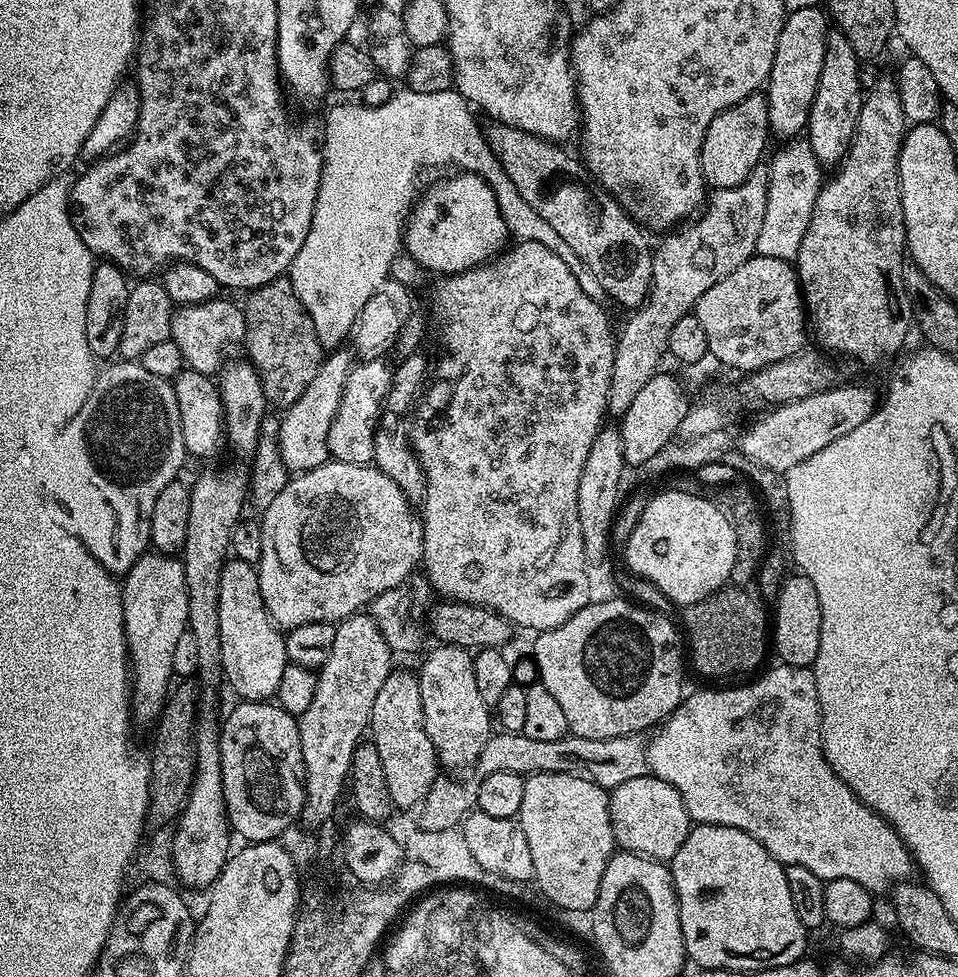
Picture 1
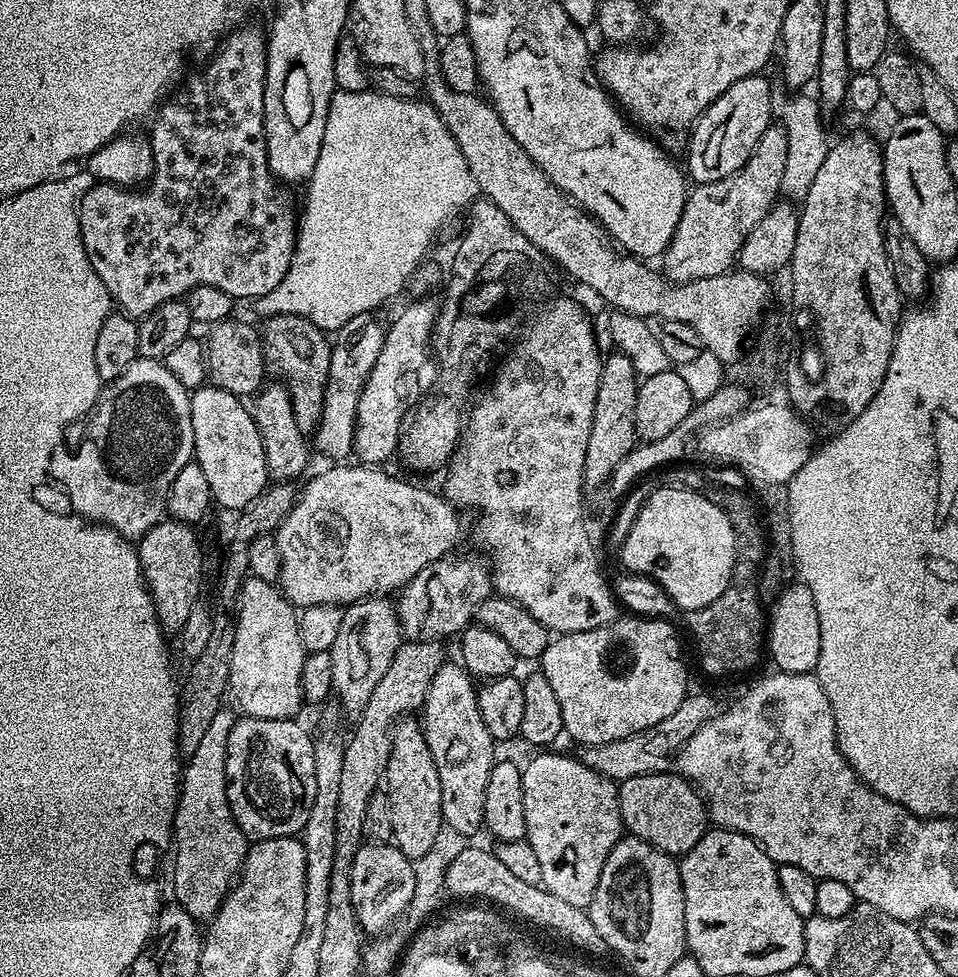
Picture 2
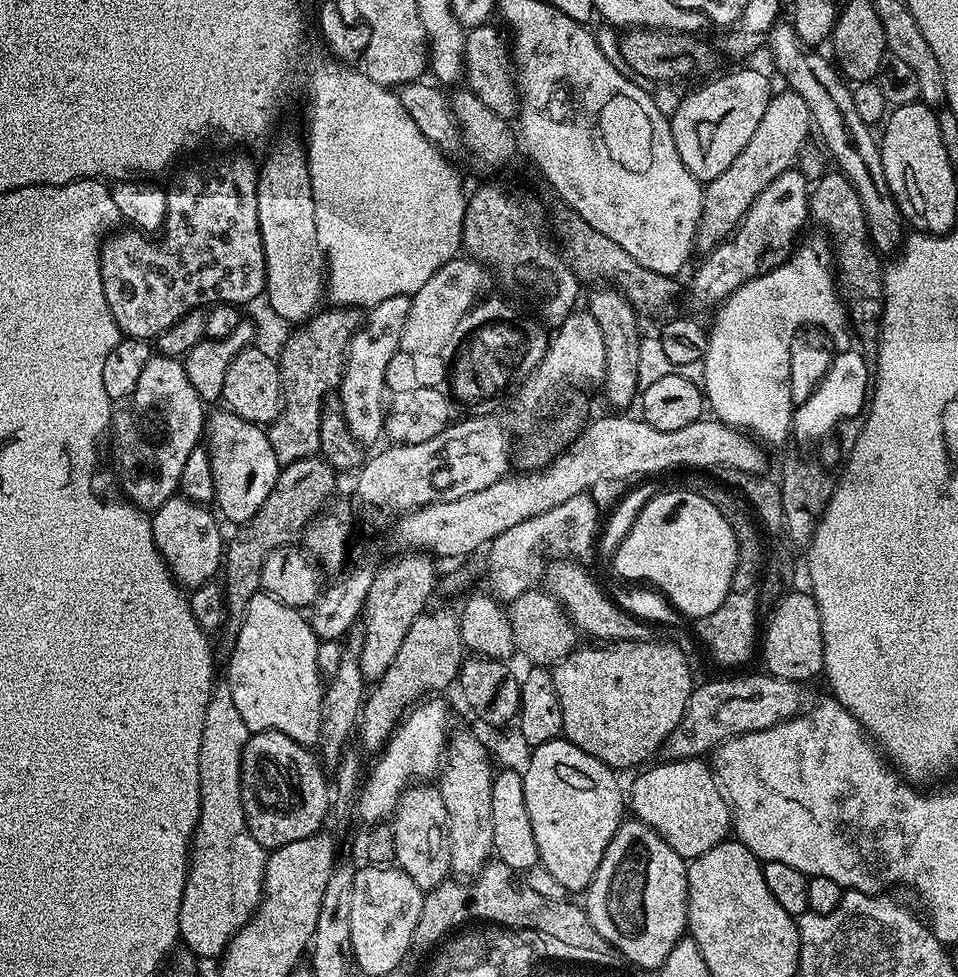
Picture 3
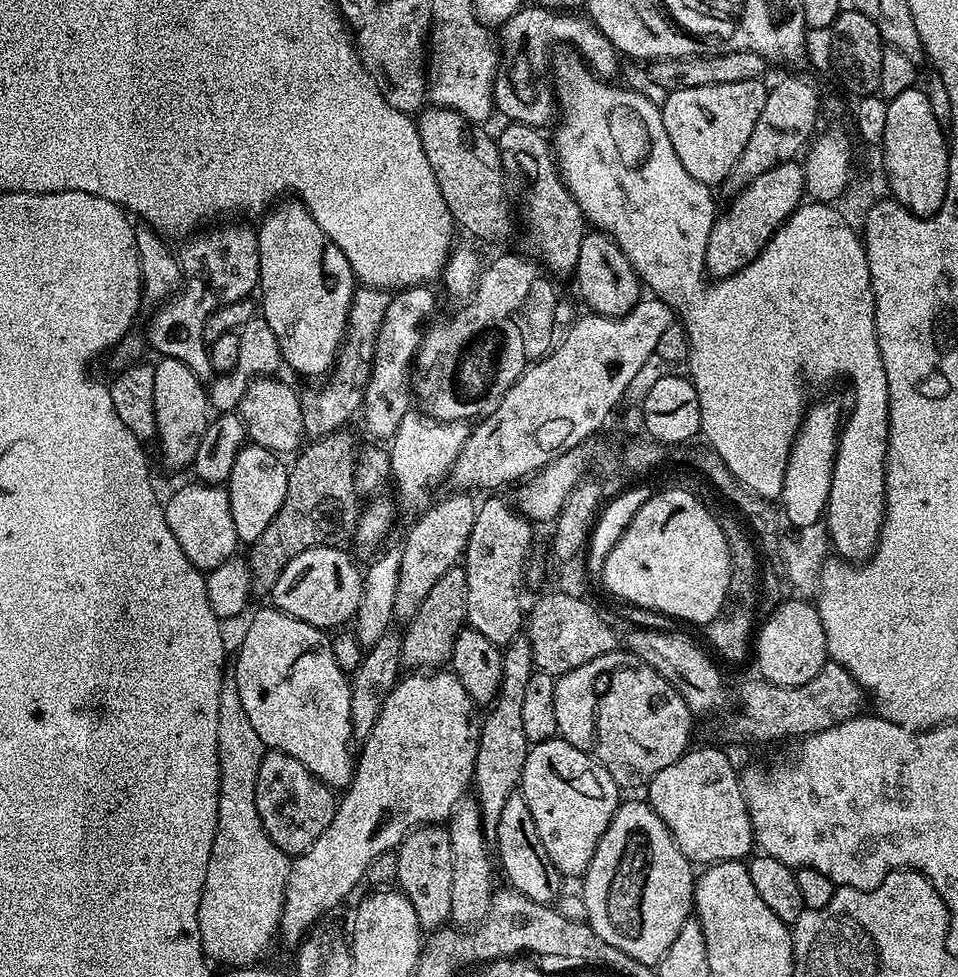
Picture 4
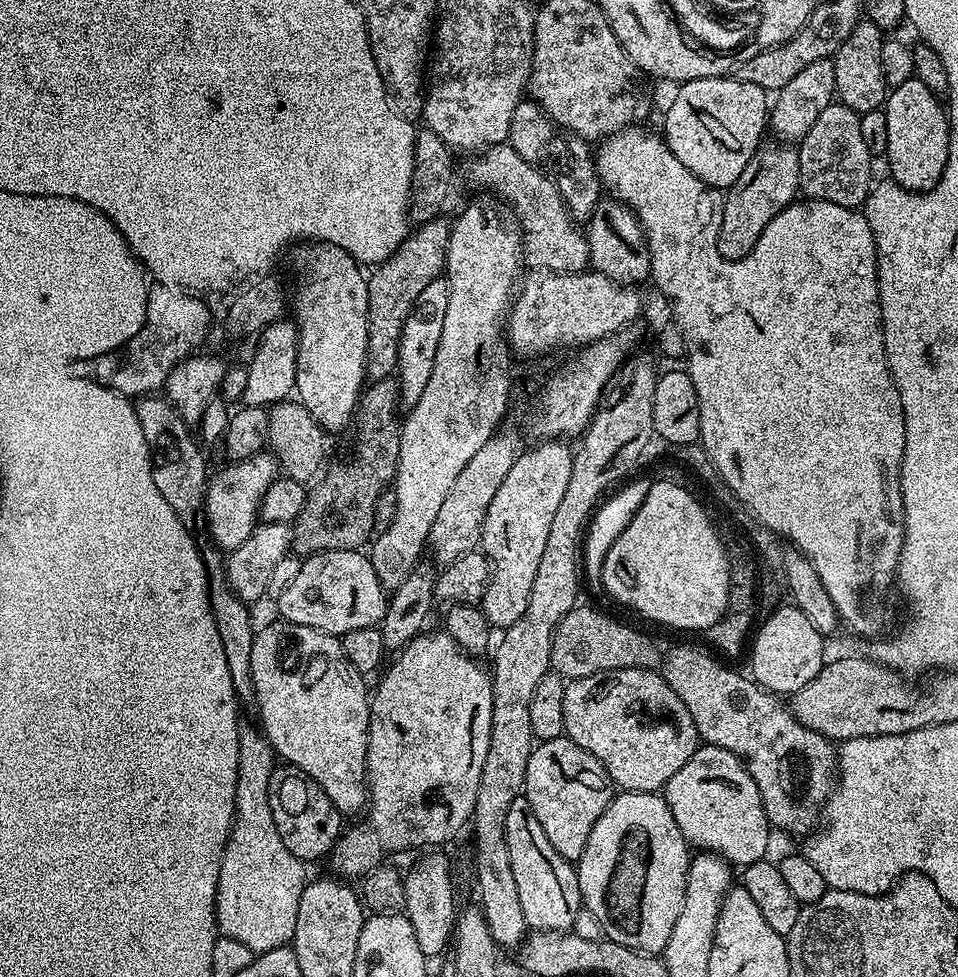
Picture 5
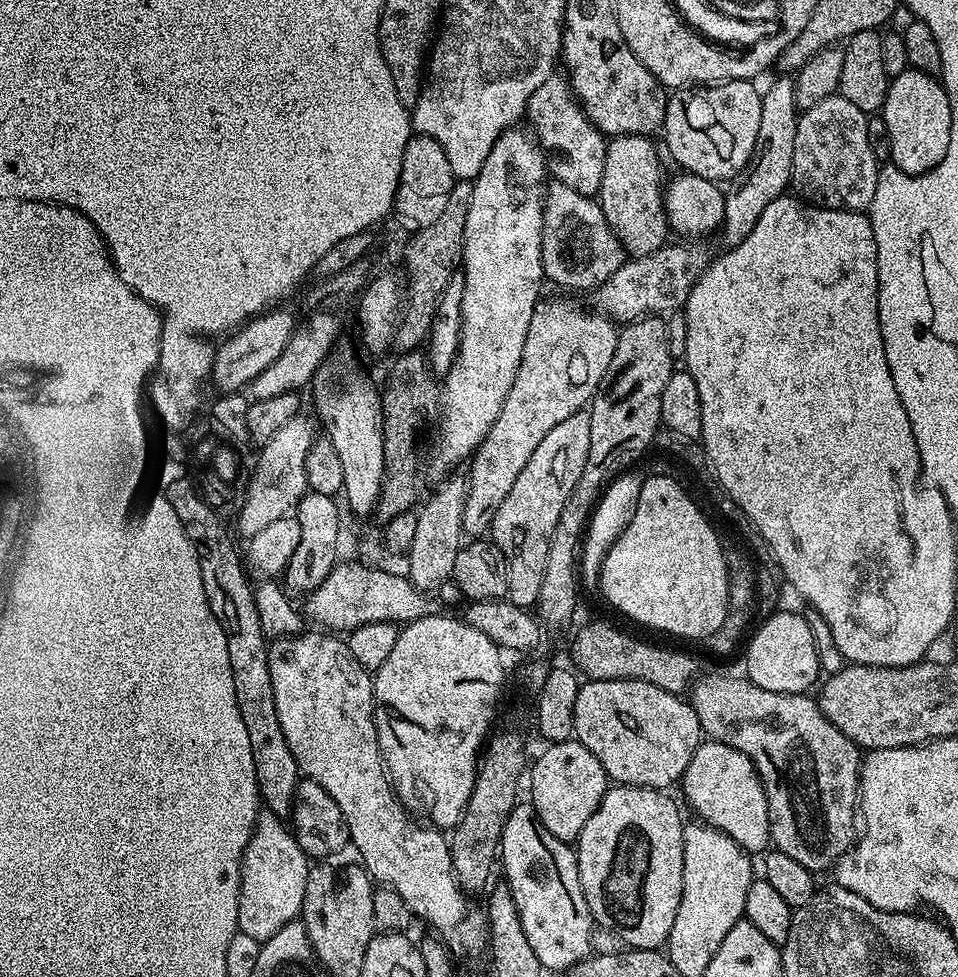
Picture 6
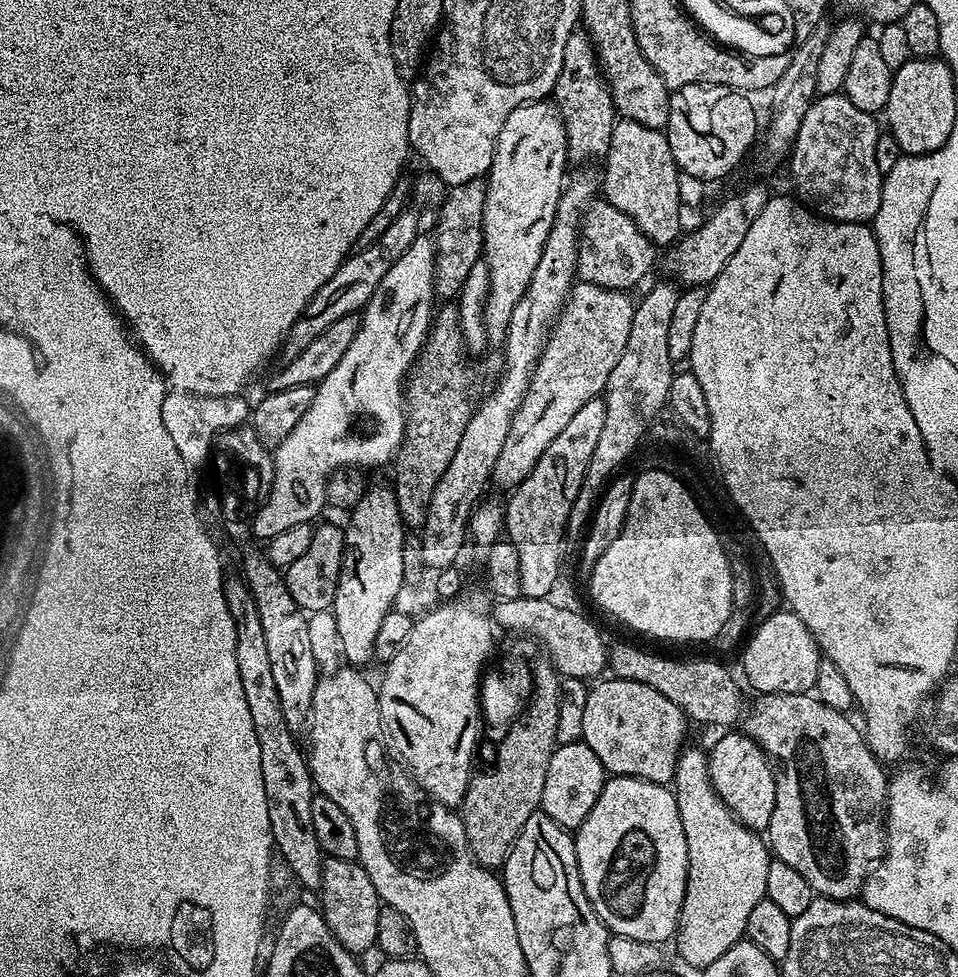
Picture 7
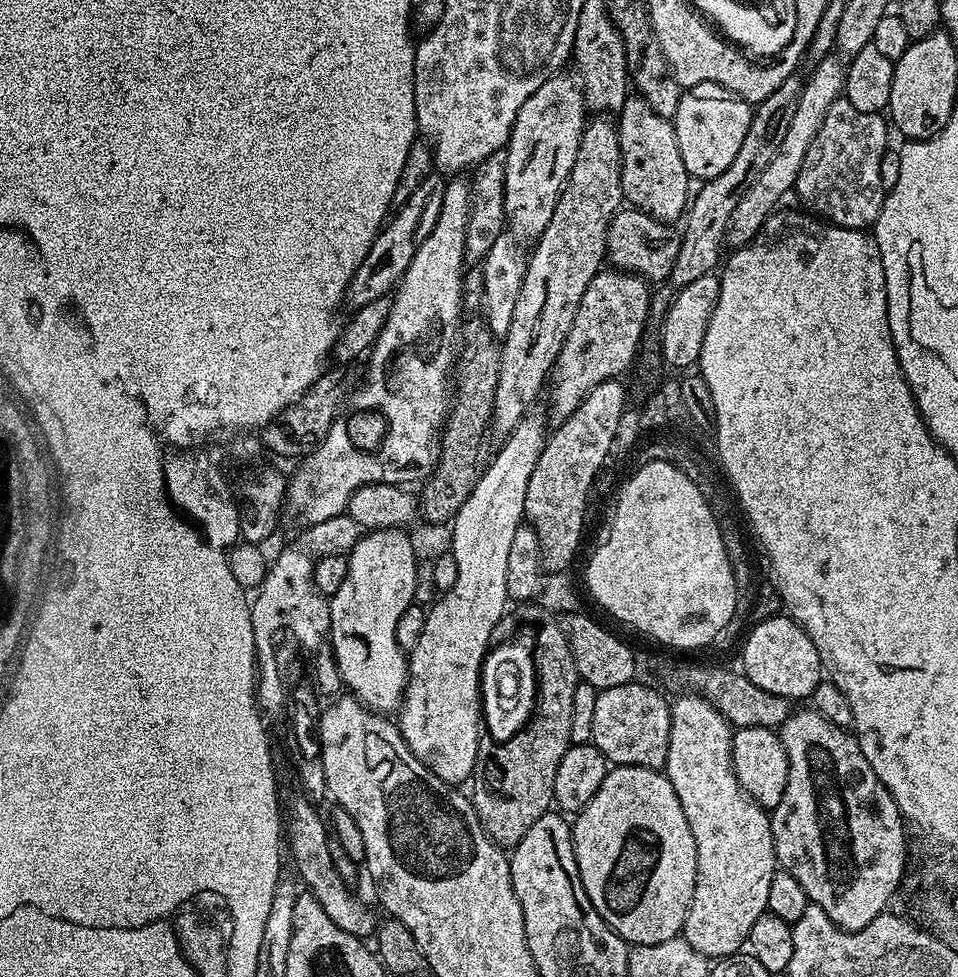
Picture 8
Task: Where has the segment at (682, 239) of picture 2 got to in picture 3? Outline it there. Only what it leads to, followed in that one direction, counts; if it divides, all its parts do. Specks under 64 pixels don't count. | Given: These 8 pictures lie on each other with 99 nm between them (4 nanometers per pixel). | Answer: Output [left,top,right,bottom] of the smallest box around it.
[695,90,813,253]

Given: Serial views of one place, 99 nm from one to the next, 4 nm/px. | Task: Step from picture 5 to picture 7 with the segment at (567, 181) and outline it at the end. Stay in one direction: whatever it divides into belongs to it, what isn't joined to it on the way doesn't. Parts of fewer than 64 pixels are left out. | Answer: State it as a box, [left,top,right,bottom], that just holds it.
[551,30,618,166]

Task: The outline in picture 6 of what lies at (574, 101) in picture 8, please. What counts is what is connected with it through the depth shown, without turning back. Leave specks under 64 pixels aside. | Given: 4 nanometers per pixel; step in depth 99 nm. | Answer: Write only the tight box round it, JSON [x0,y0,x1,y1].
[432,126,549,478]

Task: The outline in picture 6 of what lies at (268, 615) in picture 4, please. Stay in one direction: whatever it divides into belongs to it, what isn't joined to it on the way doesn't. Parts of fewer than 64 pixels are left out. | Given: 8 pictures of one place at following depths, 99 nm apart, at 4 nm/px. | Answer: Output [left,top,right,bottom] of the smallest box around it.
[268,634,490,957]

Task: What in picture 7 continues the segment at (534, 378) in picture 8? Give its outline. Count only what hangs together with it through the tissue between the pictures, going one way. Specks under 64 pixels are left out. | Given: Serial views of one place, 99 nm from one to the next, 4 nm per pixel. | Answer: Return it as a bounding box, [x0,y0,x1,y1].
[418,166,602,570]

